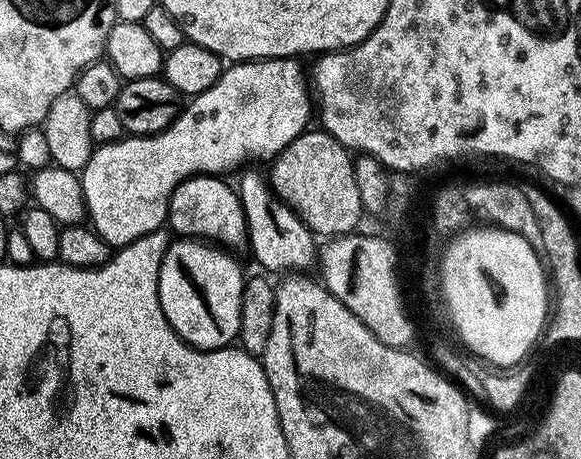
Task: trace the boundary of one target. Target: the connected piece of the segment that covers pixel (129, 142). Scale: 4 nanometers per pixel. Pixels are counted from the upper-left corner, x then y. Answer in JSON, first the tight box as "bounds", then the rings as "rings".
{"bounds":[81,58,313,249],"rings":[[[298,58],[290,59],[249,59],[246,61],[235,61],[230,64],[228,69],[220,70],[219,79],[209,89],[205,89],[205,93],[194,96],[190,100],[191,103],[182,108],[171,125],[163,131],[157,132],[156,135],[132,135],[118,139],[115,143],[101,143],[92,151],[89,161],[83,167],[81,172],[81,182],[83,185],[83,205],[85,208],[86,218],[89,220],[90,226],[105,240],[111,244],[112,248],[118,249],[126,247],[135,239],[139,239],[143,235],[148,235],[154,231],[160,230],[164,226],[167,218],[167,202],[171,199],[173,189],[181,181],[185,181],[190,175],[217,175],[222,176],[223,171],[231,171],[234,167],[242,168],[244,165],[250,164],[250,159],[267,159],[274,160],[276,155],[280,155],[290,143],[295,140],[298,135],[302,135],[307,123],[313,119],[313,91],[309,86],[308,76],[305,74],[303,67]]]}

